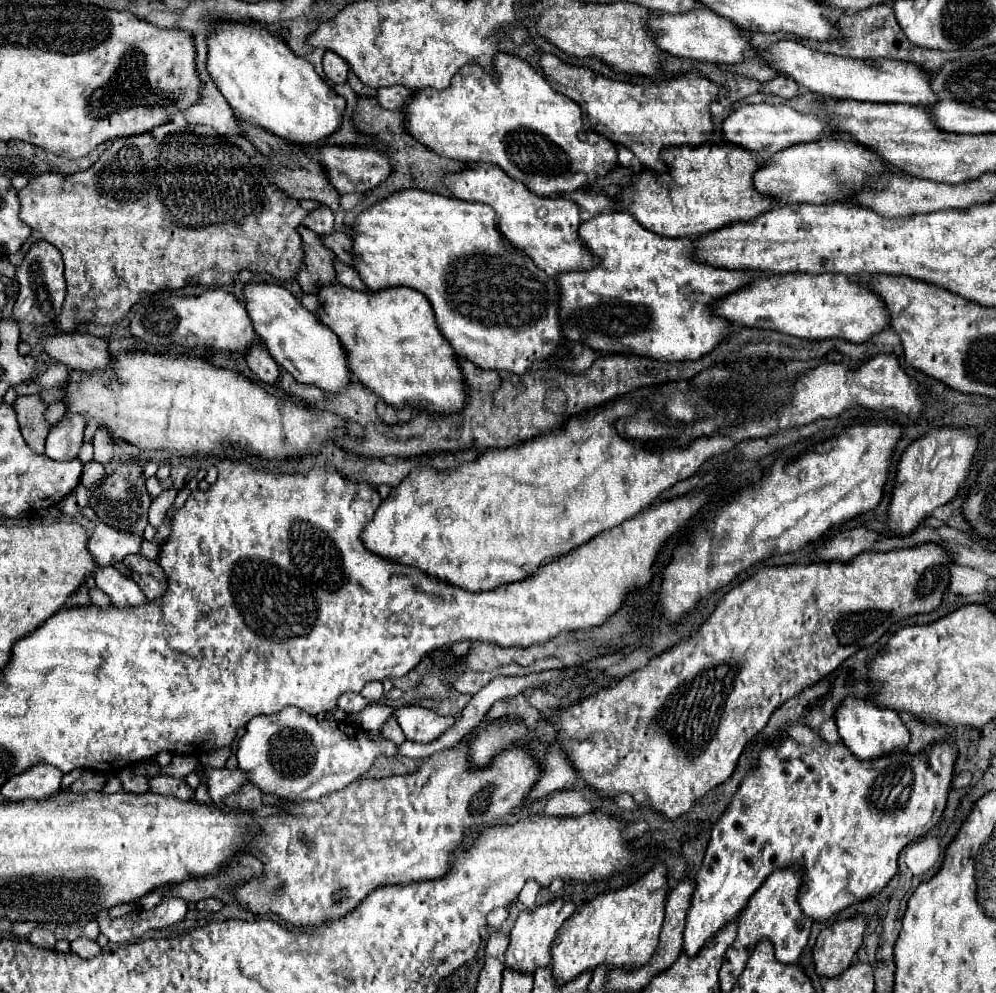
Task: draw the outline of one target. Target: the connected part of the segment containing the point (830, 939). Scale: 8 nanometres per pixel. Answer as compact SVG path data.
M865 915L837 921L825 927L813 947L813 961L817 973L823 977L837 977L855 961L855 953L863 943Z

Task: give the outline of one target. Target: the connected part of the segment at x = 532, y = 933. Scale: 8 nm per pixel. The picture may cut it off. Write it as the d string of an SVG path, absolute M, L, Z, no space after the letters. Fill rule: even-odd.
M557 897L537 909L521 911L515 927L511 929L511 941L505 955L507 967L513 967L515 971L523 971L523 973L535 973L537 967L547 967L551 963L551 943L555 939L555 933L563 925L563 921L569 919L575 907L577 905L571 897Z

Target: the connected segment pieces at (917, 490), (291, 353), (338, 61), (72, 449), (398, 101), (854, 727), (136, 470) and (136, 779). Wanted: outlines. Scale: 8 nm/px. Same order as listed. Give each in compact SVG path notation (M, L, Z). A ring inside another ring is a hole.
M943 427L943 429L933 429L929 435L919 437L917 441L913 441L907 451L901 455L899 461L899 469L897 469L897 481L895 481L895 489L893 489L893 499L889 505L889 531L893 535L907 535L911 533L925 517L929 517L937 507L949 503L955 495L959 485L963 483L963 479L969 473L971 467L971 459L977 451L977 433L973 429L951 429L951 427Z
M247 283L243 293L253 329L279 367L289 371L299 383L317 385L327 393L339 393L349 385L349 367L337 335L307 311L297 297L279 283Z
M327 51L327 53L323 55L323 71L325 71L325 75L327 75L333 83L345 83L345 81L347 81L347 71L349 71L349 67L347 67L347 63L345 63L339 55L335 55L333 51Z
M81 415L63 419L61 423L57 423L49 431L49 437L45 443L45 455L53 461L75 459L83 443L83 429L85 429L85 419L81 419Z
M399 85L377 89L377 101L385 109L401 109L409 97L411 97L411 89L405 89Z
M845 697L835 711L835 723L841 735L841 741L857 755L857 759L875 759L881 755L889 755L895 751L903 751L909 745L909 731L903 725L897 711L889 707L881 707L873 699L857 699Z
M123 461L115 467L115 471L105 477L97 489L91 491L91 501L89 505L95 509L97 517L107 523L113 529L119 531L129 531L135 535L143 535L143 529L147 527L147 509L151 505L151 497L145 489L145 479L143 479L143 467L139 461Z
M131 769L119 771L119 779L121 779L121 785L123 785L123 791L127 791L127 793L145 793L145 791L149 791L147 777L145 775L135 775L135 773L131 773Z

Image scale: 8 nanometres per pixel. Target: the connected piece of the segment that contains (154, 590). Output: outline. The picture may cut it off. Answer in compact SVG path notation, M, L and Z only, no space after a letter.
M135 553L125 557L123 563L131 569L133 581L141 587L147 599L159 599L159 595L167 591L165 575L161 573L161 567L157 567L157 561L149 561L143 555Z

